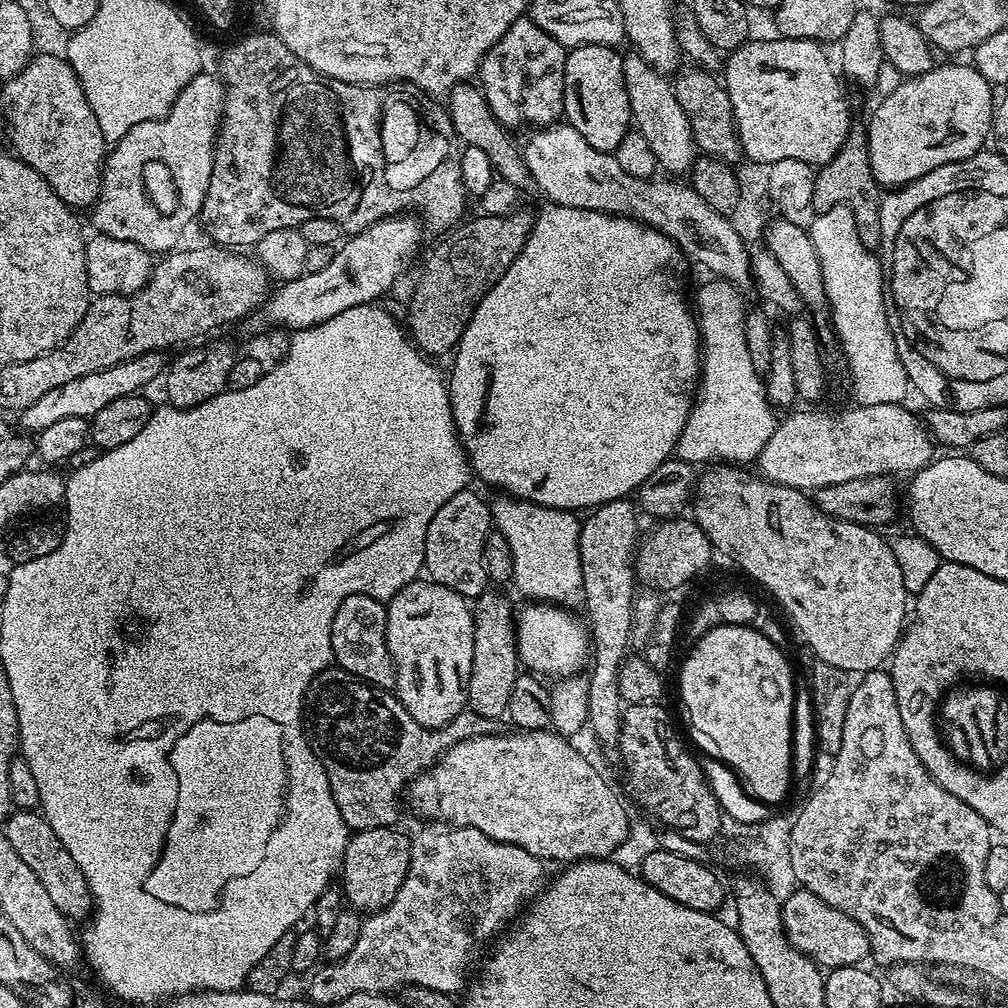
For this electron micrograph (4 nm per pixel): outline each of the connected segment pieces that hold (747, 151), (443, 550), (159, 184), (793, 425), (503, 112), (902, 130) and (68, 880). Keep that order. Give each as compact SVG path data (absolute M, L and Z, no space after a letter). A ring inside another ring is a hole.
M756 38L749 39L747 44L743 44L741 48L735 49L731 53L732 56L727 57L726 63L722 68L722 85L725 91L728 92L730 98L730 106L733 108L733 118L735 120L735 129L737 132L737 138L740 140L740 147L743 149L743 155L747 157L749 161L756 161L758 163L776 163L781 162L782 159L800 159L802 162L811 165L811 166L819 166L822 164L828 164L830 162L830 158L834 158L838 154L838 150L840 147L844 145L844 140L848 137L848 133L850 131L850 123L848 124L848 104L844 101L844 96L840 93L840 80L841 77L838 75L837 69L834 67L832 69L832 64L828 61L828 56L823 52L821 45L817 43L815 40L789 40L787 38L775 38L776 40L756 40Z
M472 491L454 494L454 498L450 498L450 502L446 502L442 510L438 510L434 518L430 518L424 547L427 575L435 583L445 584L465 598L480 596L489 587L488 571L484 565L484 547L488 533L494 528L489 501L484 501L478 493Z
M202 70L180 91L168 115L159 120L143 120L111 145L103 161L100 195L90 208L92 224L99 235L134 242L134 246L142 246L153 254L167 254L181 243L180 235L187 230L191 220L199 217L206 190L210 186L216 137L220 122L224 119L225 91L226 85L219 75L211 76L208 70Z
M903 403L897 404L878 404L876 406L852 406L852 409L842 413L842 414L828 414L826 412L820 412L818 410L802 410L790 415L788 418L784 417L777 423L776 430L774 434L770 436L769 442L766 442L766 446L760 451L759 456L756 459L759 473L764 476L767 480L772 480L776 484L788 485L791 488L798 488L803 492L814 492L822 487L827 487L828 485L842 484L842 482L848 482L852 479L863 479L865 477L874 477L881 475L891 475L896 474L894 472L908 472L907 474L915 474L920 471L920 469L925 468L927 464L932 463L934 459L934 453L932 453L932 446L934 447L934 440L926 427L925 421L920 420L911 412L910 409L906 407Z
M531 18L513 22L510 30L488 51L480 63L479 83L493 118L504 126L524 124L533 120L536 126L552 126L564 116L564 58L566 49L546 30L538 27Z
M937 63L930 71L921 76L909 76L899 81L901 84L881 102L876 108L876 113L872 116L872 121L866 124L868 133L868 157L870 158L870 166L877 184L881 186L903 186L911 184L913 180L922 178L926 174L930 174L938 166L946 166L953 164L959 160L969 160L971 156L975 156L977 152L985 147L984 139L989 139L990 133L994 128L994 96L992 100L993 85L988 83L987 78L975 68L971 63L968 64L940 64Z
M13 811L12 815L3 821L2 831L6 834L10 846L14 846L14 854L18 854L18 858L22 858L22 862L26 862L30 870L34 870L38 882L42 882L46 894L50 894L54 906L58 906L63 916L67 916L69 921L77 922L76 920L82 919L87 912L89 915L93 911L92 891L78 862L70 858L70 850L62 846L58 834L54 834L50 822L44 819L39 811Z

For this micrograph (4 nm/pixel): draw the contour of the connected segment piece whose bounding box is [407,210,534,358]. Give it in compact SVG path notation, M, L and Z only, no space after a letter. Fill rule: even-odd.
M513 210L505 216L476 214L473 220L465 219L451 229L443 237L445 240L429 254L424 273L408 304L407 327L421 352L437 358L447 352L449 355L459 344L474 310L502 274L510 270L514 258L518 258L526 238L532 233L533 213L520 211Z

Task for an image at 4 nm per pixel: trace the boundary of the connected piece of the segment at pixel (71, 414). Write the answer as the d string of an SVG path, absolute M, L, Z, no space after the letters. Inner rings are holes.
M163 351L147 352L138 358L130 358L118 366L110 366L101 372L86 374L86 378L74 378L74 382L66 382L55 390L49 390L43 398L38 398L38 402L34 402L34 406L19 409L18 416L20 416L21 424L19 427L25 433L38 434L42 430L46 430L46 426L54 426L54 422L59 422L62 418L88 420L94 414L98 414L98 410L102 410L102 406L110 406L110 402L114 402L114 398L130 396L144 390L144 387L156 375L159 377L165 371L164 356Z

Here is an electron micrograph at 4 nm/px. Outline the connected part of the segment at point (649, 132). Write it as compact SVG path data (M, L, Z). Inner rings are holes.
M632 50L629 53L624 56L622 72L635 127L646 138L646 142L650 142L650 150L656 156L657 165L663 171L664 168L668 171L665 173L687 173L698 159L698 149L692 136L691 124L675 97L673 81L665 73L654 70L639 52Z

